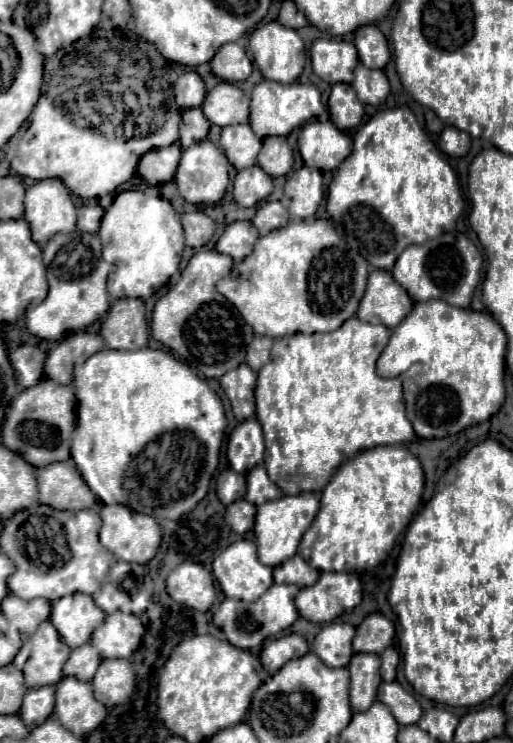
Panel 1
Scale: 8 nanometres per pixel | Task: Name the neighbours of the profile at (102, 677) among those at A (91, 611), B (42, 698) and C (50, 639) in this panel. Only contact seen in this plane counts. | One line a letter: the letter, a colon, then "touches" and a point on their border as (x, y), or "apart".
A: apart
B: apart
C: apart

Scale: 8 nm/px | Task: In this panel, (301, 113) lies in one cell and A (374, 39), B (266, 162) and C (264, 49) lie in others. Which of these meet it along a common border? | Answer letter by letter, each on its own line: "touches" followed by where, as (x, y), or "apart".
A: apart
B: touches (273, 135)
C: touches (280, 82)

